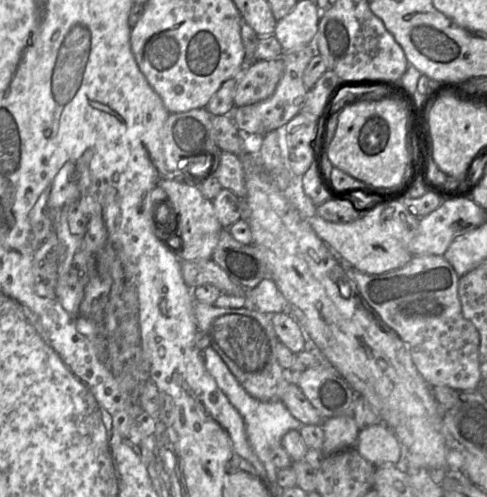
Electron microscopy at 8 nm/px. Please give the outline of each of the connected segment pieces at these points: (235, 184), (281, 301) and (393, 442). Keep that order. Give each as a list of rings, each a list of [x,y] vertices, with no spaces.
[[[222,151],[220,163],[213,173],[212,176],[217,177],[224,189],[229,189],[240,199],[244,199],[246,195],[245,169],[238,155]]]
[[[270,277],[264,278],[255,288],[245,290],[246,303],[243,308],[265,314],[288,312],[288,302]]]
[[[382,422],[361,429],[355,448],[376,467],[395,465],[403,460],[403,446],[394,432]]]

